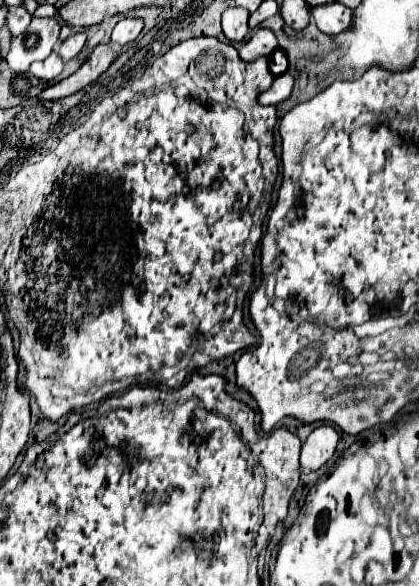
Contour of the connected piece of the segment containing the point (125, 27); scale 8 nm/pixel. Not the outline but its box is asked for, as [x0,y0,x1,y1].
[112,18,144,46]

